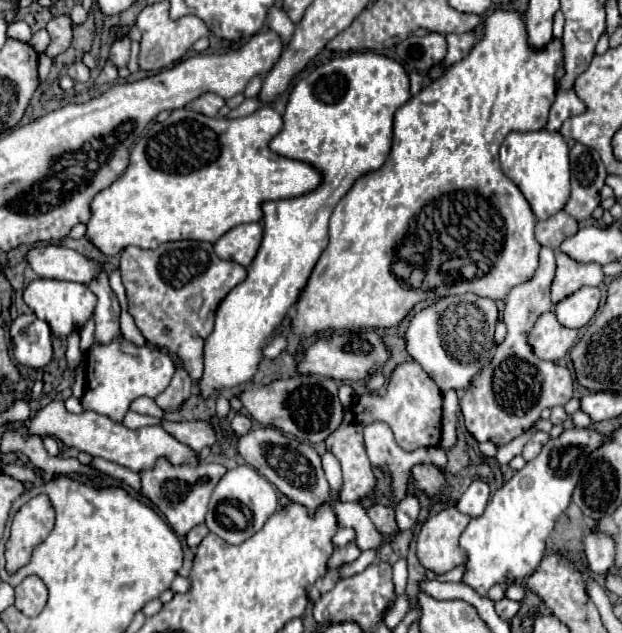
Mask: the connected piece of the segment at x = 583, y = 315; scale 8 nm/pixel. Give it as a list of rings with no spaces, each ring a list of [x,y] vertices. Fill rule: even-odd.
[[[582,287],[576,293],[568,295],[568,299],[562,299],[560,303],[556,303],[554,313],[562,327],[582,329],[584,325],[588,325],[598,305],[600,305],[600,289]]]

